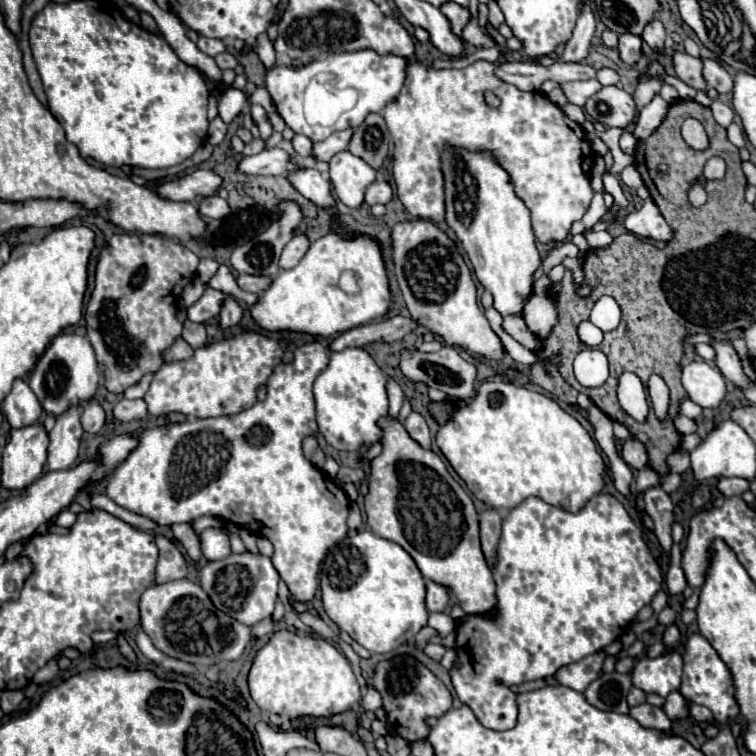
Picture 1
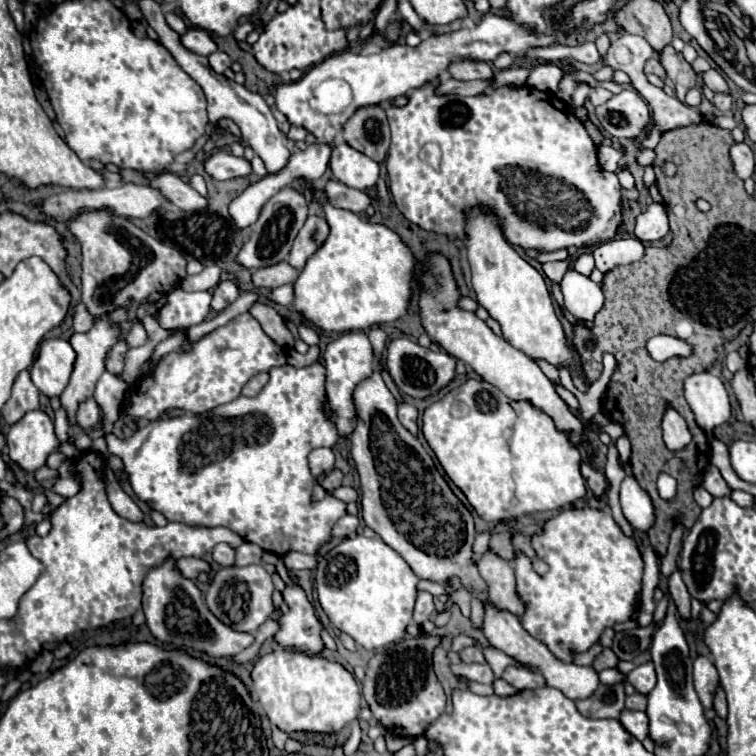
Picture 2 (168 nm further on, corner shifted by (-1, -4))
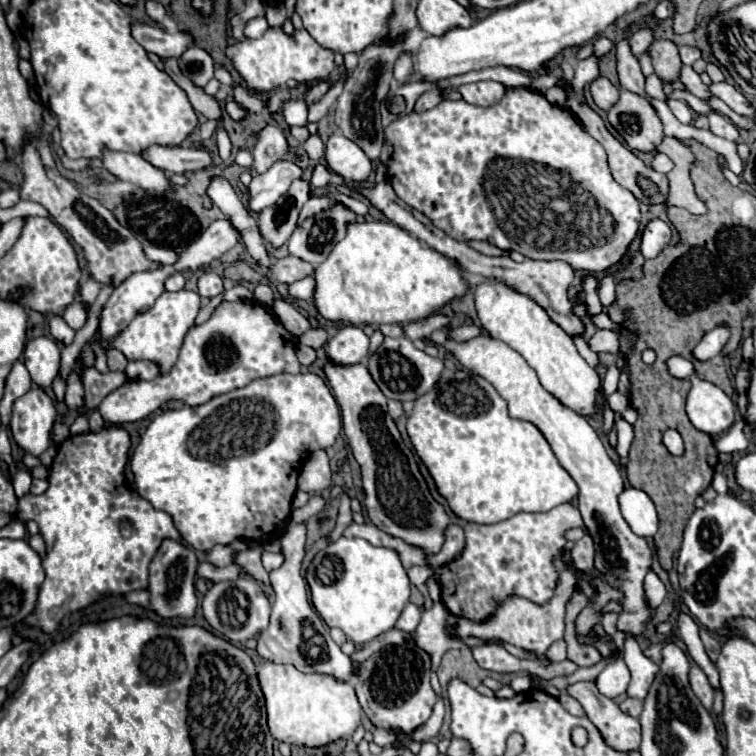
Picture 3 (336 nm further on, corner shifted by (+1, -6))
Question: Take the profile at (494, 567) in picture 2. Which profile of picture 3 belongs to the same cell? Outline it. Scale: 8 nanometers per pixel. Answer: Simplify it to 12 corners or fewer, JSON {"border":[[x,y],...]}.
{"border":[[559,576],[545,606],[509,596],[459,638],[503,640],[543,654],[563,638],[575,578]]}

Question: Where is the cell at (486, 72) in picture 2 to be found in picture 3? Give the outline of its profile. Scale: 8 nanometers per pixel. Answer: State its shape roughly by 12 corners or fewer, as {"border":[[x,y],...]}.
{"border":[[493,80],[457,88],[465,102],[493,106],[505,86]]}

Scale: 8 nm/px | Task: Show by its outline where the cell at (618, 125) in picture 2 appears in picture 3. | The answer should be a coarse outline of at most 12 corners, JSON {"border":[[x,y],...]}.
{"border":[[627,90],[607,120],[633,150],[653,152],[663,126],[651,104]]}

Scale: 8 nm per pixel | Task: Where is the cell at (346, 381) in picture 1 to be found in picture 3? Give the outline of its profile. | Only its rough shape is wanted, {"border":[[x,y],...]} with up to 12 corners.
{"border":[[345,326],[325,344],[329,362],[353,366],[367,358],[369,338]]}

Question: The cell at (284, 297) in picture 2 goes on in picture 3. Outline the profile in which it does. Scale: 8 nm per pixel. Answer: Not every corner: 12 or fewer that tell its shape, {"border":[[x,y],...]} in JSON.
{"border":[[313,276],[289,284],[293,300],[309,300],[313,296]]}

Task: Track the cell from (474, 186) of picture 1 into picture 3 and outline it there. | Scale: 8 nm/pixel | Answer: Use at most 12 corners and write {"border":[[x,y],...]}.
{"border":[[505,282],[473,294],[481,326],[543,388],[593,416],[601,380],[571,336]]}

